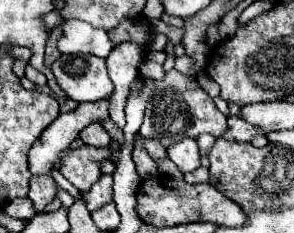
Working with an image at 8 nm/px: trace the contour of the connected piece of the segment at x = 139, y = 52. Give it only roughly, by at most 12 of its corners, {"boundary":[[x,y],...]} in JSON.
{"boundary":[[117,44],[107,56],[115,94],[109,118],[123,130],[125,102],[139,76],[145,46]]}

